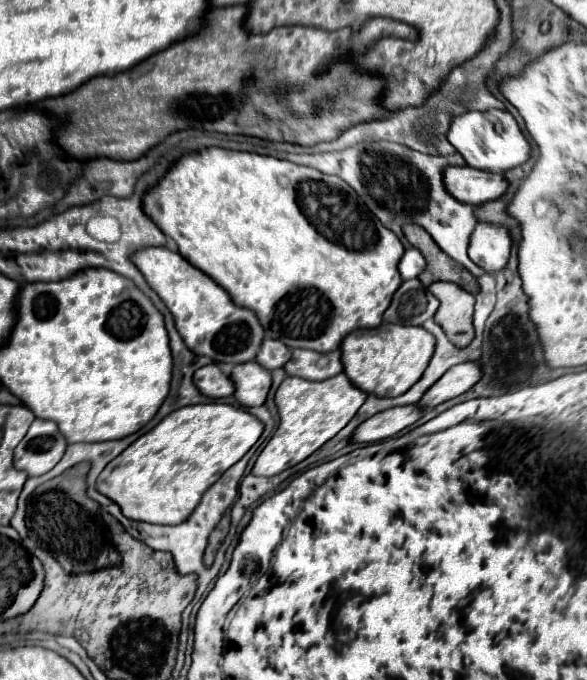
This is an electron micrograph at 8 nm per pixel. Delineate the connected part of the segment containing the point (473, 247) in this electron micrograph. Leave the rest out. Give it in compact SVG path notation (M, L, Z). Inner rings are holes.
M479 222L471 234L469 256L487 272L497 272L509 260L513 238L509 228L491 222Z

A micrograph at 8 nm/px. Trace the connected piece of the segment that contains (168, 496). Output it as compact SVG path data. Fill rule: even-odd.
M195 404L185 406L165 416L153 430L137 438L127 450L113 458L97 478L97 490L117 502L127 518L149 524L181 524L201 502L201 496L211 488L225 470L239 462L263 432L261 420L253 414L229 404Z

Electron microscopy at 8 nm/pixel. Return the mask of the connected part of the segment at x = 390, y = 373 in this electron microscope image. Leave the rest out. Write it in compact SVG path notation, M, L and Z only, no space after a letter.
M381 324L373 330L355 330L341 344L341 362L347 378L363 392L377 396L405 394L423 376L435 352L435 336L423 326Z

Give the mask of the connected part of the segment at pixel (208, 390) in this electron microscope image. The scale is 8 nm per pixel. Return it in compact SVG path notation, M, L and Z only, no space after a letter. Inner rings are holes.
M219 364L199 368L193 376L193 382L199 388L199 392L209 398L225 398L235 392L235 384L231 384L231 378L221 372Z

